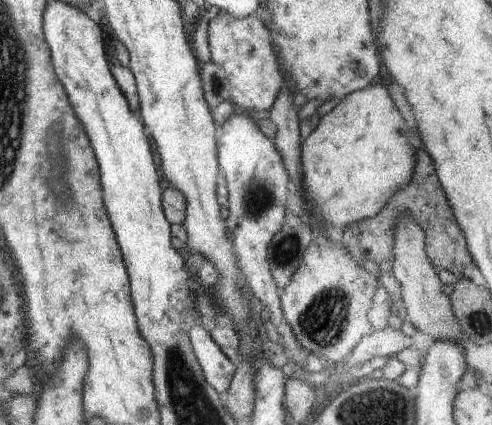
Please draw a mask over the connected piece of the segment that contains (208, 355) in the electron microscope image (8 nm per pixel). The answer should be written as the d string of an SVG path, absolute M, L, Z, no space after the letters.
M200 324L187 332L190 346L208 385L219 395L224 395L235 374L234 364L220 351L210 332Z

